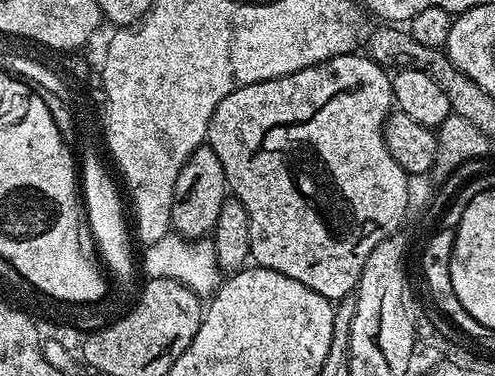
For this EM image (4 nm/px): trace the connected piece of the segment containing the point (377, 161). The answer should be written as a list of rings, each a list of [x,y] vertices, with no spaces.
[[[358,52],[341,54],[326,62],[317,62],[314,66],[285,74],[279,78],[241,86],[228,96],[224,96],[220,104],[216,104],[216,112],[212,112],[212,120],[208,124],[206,133],[208,145],[214,149],[224,168],[229,193],[240,199],[244,208],[248,208],[250,256],[257,265],[280,272],[292,280],[300,280],[300,284],[312,288],[312,292],[320,292],[320,296],[331,300],[342,299],[355,291],[368,254],[376,248],[376,244],[380,244],[382,240],[387,240],[388,237],[403,229],[402,221],[405,220],[410,210],[407,172],[404,168],[400,168],[400,164],[396,164],[392,152],[388,152],[382,135],[382,128],[386,125],[386,119],[393,106],[394,87],[391,75],[373,58],[363,56]]]

